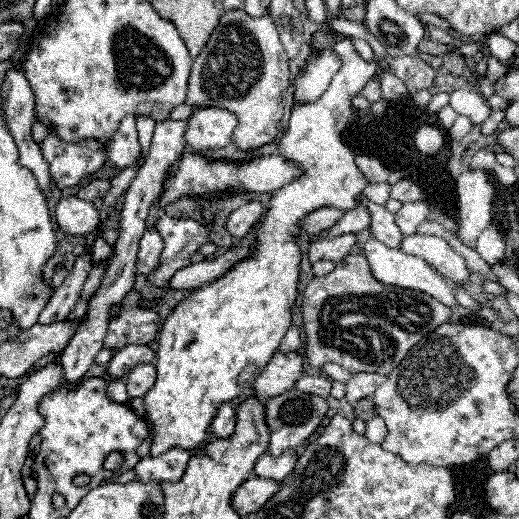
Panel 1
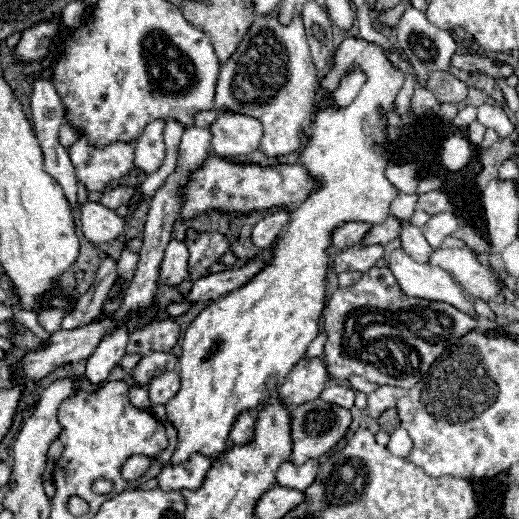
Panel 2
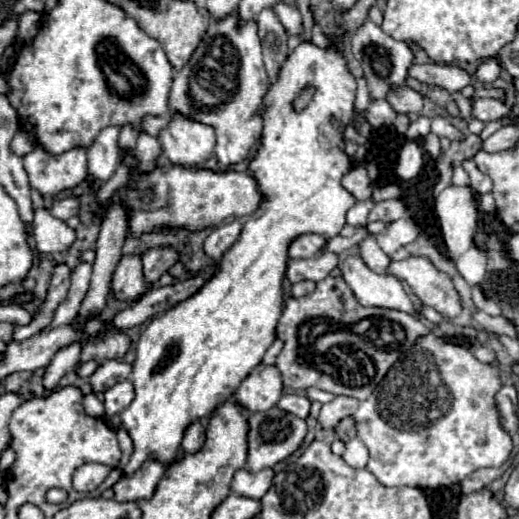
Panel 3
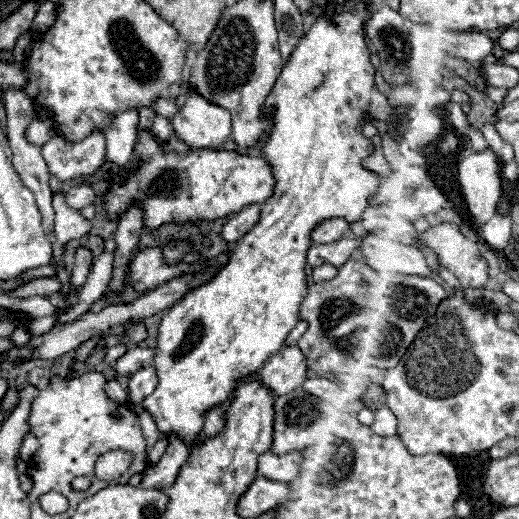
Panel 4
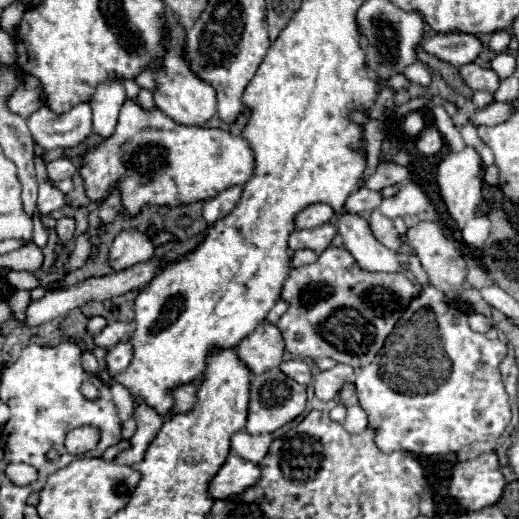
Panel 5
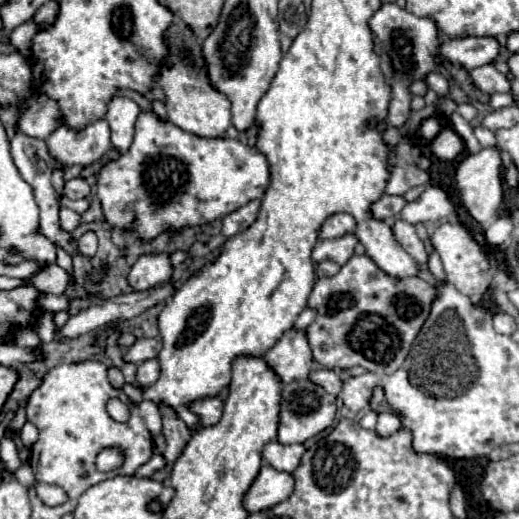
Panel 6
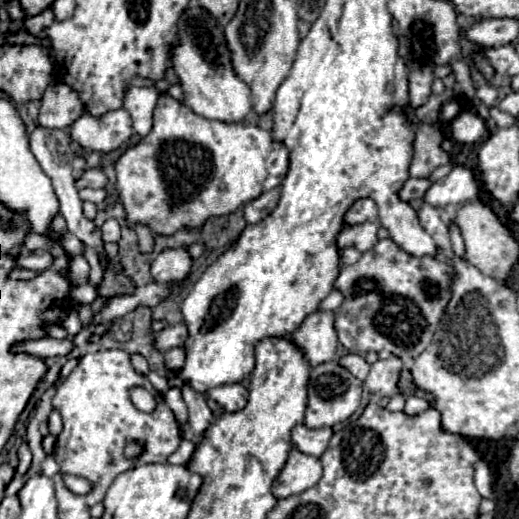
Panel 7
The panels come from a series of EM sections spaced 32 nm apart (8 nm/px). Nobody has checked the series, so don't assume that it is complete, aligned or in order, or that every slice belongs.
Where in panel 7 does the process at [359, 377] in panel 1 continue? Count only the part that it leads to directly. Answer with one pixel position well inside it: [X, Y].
[383, 377]

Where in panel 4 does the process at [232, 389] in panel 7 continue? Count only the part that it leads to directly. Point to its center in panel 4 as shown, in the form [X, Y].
[214, 421]

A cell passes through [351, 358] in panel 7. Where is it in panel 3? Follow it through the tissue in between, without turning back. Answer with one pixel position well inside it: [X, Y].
[293, 404]

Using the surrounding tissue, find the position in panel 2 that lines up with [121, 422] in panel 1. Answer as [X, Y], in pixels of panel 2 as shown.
[142, 430]

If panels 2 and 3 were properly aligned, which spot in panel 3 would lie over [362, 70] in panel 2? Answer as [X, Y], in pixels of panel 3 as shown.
[315, 81]

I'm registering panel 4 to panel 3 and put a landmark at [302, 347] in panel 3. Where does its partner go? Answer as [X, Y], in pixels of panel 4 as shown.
[323, 331]

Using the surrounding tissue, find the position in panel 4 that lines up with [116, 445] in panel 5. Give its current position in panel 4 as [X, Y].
[145, 469]

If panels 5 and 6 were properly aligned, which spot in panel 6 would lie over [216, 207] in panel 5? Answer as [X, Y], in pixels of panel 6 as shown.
[236, 221]

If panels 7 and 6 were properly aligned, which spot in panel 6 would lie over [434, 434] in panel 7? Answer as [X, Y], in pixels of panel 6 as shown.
[408, 450]

